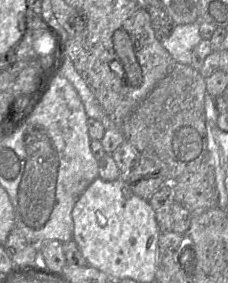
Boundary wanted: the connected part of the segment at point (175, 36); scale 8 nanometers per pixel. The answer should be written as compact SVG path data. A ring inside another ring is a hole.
M205 21L175 25L170 36L165 40L160 40L175 62L191 64L191 52L202 40L199 32L201 22Z

